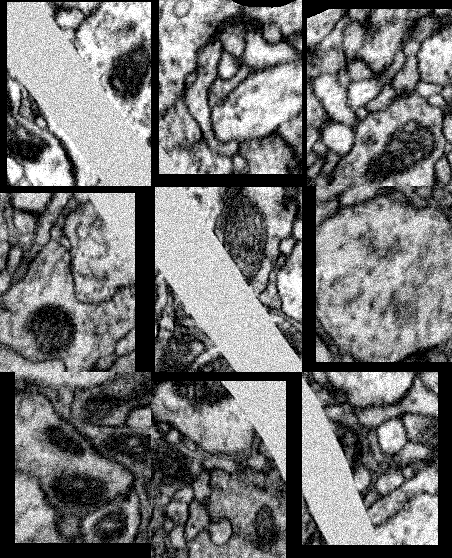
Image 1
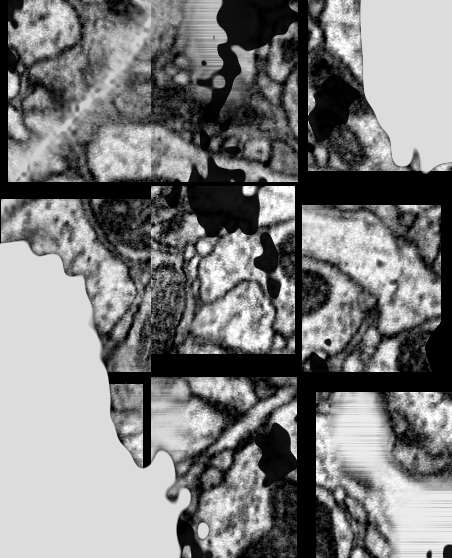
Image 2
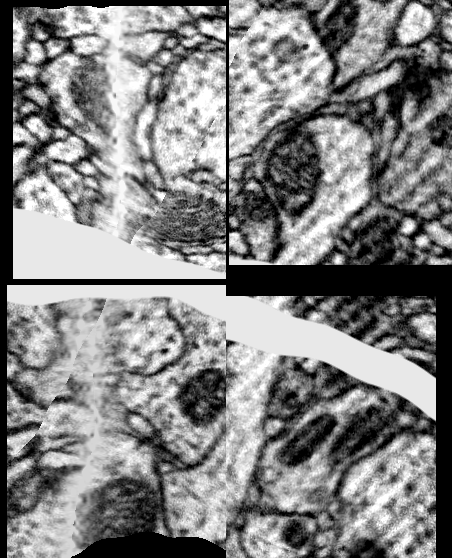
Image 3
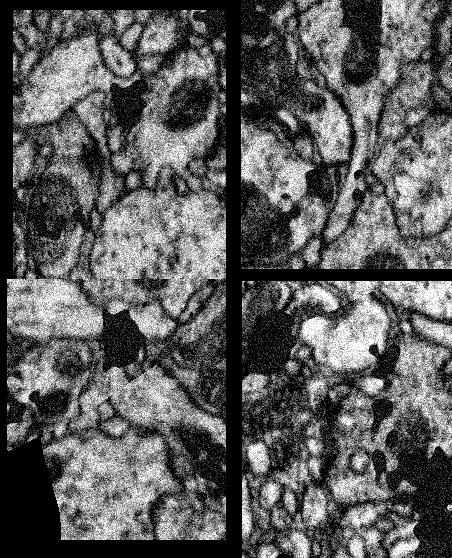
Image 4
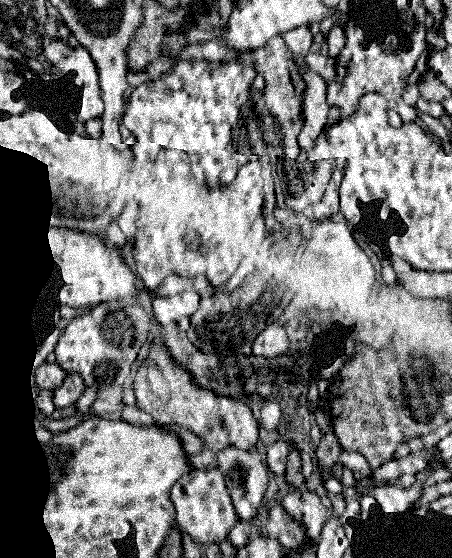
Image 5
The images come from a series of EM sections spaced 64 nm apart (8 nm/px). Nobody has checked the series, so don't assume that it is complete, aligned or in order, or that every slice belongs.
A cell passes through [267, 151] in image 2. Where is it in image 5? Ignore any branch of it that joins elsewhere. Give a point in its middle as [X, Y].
[274, 340]

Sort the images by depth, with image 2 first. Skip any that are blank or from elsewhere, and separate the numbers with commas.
2, 3, 1, 4, 5

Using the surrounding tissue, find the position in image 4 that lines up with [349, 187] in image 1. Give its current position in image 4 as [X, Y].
[133, 165]

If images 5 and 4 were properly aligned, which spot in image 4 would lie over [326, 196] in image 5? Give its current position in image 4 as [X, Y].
[78, 268]

